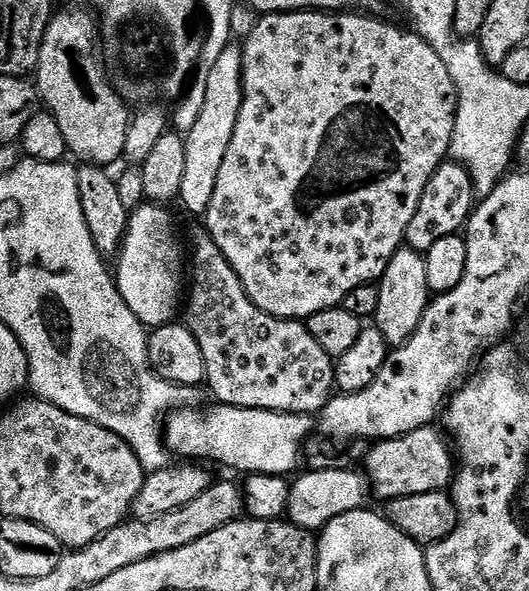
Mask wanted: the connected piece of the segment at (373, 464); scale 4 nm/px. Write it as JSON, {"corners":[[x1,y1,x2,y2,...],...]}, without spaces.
{"corners":[[434,425,421,427,412,433,404,433,391,439,379,439,371,446,374,448,366,455,364,474,373,494,375,491,382,501,389,501,416,493,446,491,451,486,456,474,456,459,447,436,436,428]]}

